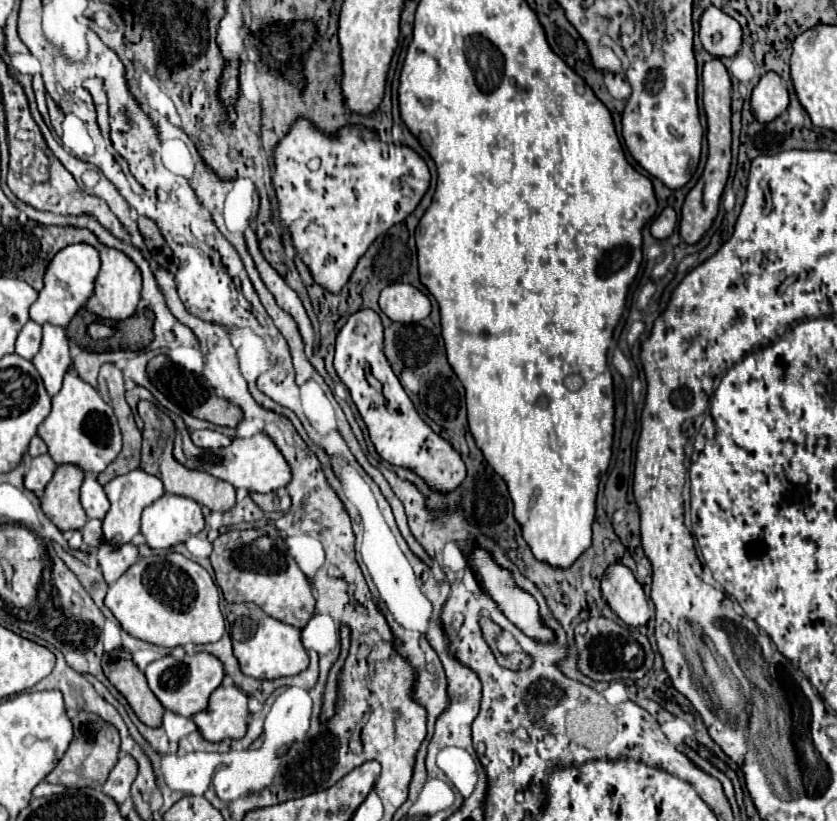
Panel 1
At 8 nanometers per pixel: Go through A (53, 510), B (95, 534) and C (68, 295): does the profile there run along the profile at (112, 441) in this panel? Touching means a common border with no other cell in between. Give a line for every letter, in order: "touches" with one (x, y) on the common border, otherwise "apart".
A: touches (74, 465)
B: apart
C: apart

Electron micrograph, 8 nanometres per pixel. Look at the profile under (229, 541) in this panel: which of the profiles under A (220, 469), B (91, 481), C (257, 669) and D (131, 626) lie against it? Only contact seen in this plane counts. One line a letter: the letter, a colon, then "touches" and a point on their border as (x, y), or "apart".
A: apart
B: apart
C: touches (266, 613)
D: touches (218, 587)

